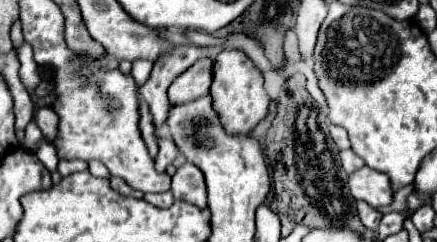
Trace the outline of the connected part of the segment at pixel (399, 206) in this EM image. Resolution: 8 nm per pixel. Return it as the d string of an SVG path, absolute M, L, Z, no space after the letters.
M413 183L402 187L397 193L394 195L394 201L388 207L378 207L377 209L382 213L386 214L392 211L398 212L407 212L407 202L406 197L413 191Z

